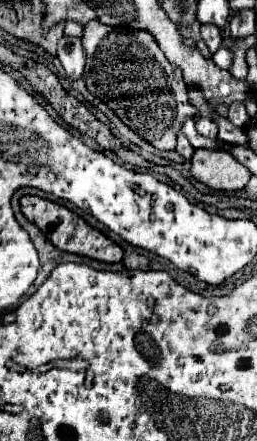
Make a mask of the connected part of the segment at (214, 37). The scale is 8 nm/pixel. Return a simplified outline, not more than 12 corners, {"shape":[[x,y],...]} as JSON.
{"shape":[[202,25],[200,33],[210,53],[222,45],[216,25]]}

